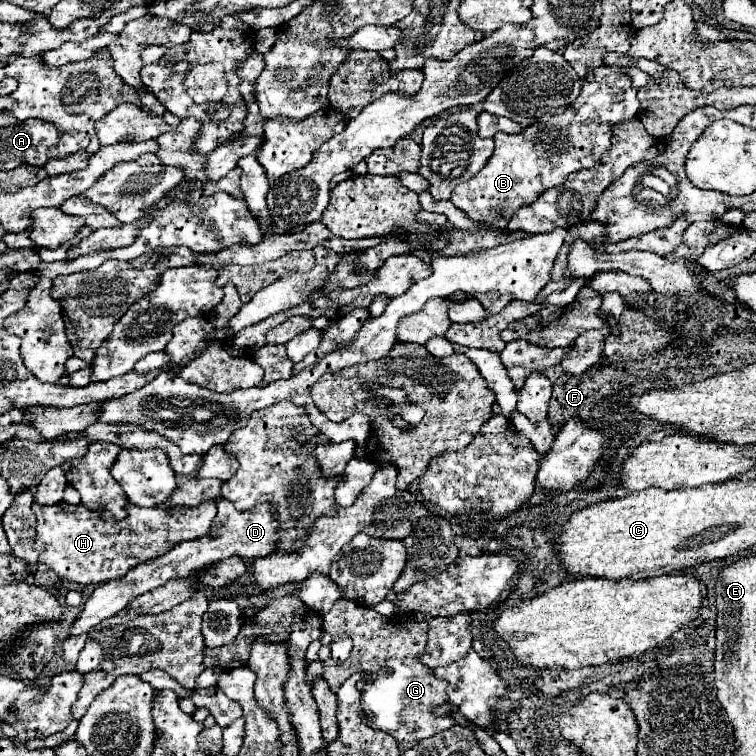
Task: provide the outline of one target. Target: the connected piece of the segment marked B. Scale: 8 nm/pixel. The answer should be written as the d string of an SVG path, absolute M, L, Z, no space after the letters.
M601 65L593 71L591 79L587 83L583 83L581 95L571 105L571 109L567 109L563 115L555 115L547 123L535 123L517 135L497 133L493 137L495 139L493 157L473 179L457 185L457 189L451 195L451 201L457 209L467 213L469 219L487 223L495 229L507 229L509 219L513 217L513 213L519 207L531 205L547 189L563 185L563 181L567 179L569 173L575 173L575 171L581 171L587 167L595 167L599 157L611 147L611 127L623 119L633 119L637 115L637 111L639 111L637 89L631 87L631 77L627 77L627 73L623 73L623 69Z

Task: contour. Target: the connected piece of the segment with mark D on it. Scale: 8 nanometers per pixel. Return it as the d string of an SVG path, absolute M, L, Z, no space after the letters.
M217 497L217 517L215 517L215 529L207 535L207 537L199 537L195 541L183 541L181 545L173 547L169 553L165 553L163 557L139 563L135 569L131 569L125 577L121 579L113 579L107 581L103 585L99 585L93 595L85 601L83 611L79 613L79 617L71 623L69 633L71 635L79 635L83 631L91 631L95 625L99 625L103 619L117 615L119 611L123 611L137 595L147 593L155 587L165 585L171 579L179 579L179 577L187 577L193 571L203 569L203 565L239 555L245 559L253 559L253 557L267 557L269 553L275 551L275 543L279 541L279 525L277 519L273 517L273 505L269 503L261 503L255 509L249 511L237 511L231 501Z

